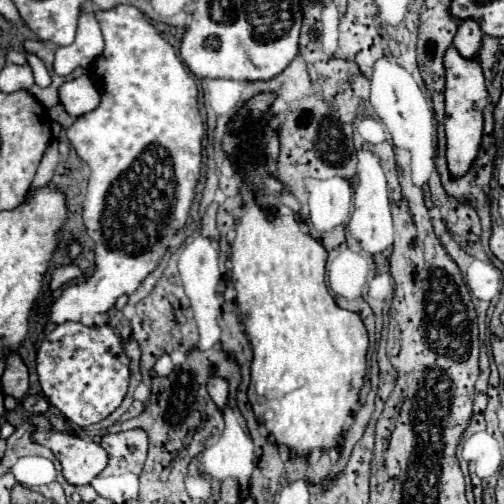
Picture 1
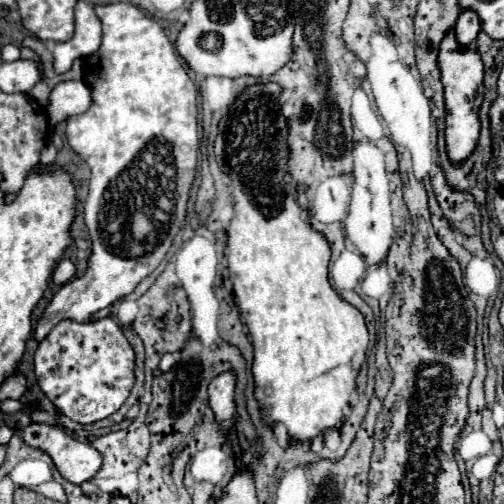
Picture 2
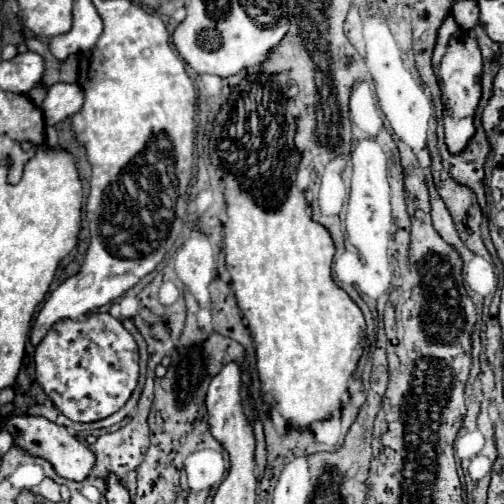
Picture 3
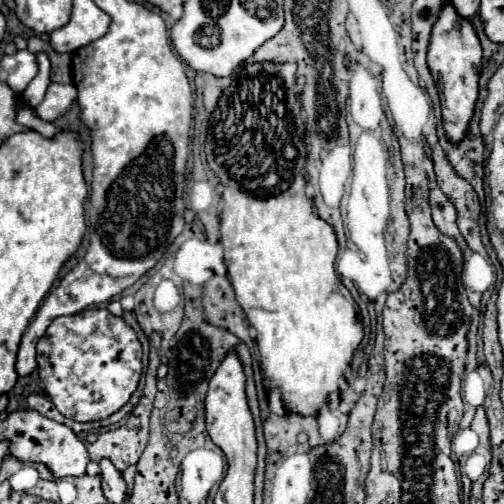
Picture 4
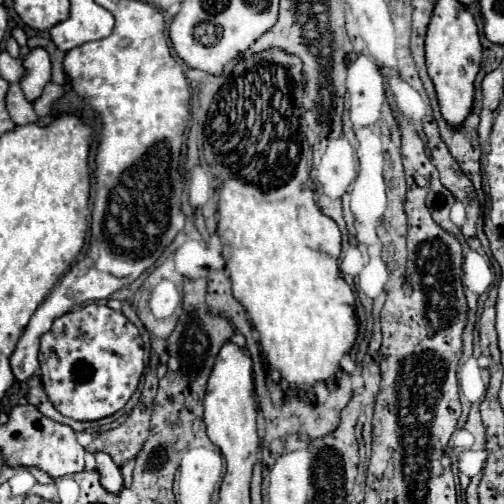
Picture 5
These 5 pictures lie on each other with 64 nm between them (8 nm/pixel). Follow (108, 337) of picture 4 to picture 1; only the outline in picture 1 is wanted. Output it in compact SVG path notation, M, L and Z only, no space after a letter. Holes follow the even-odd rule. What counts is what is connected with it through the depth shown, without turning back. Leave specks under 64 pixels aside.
M78 322L56 326L38 350L38 378L52 406L78 426L90 426L110 416L126 396L130 370L122 342L110 326L88 328Z

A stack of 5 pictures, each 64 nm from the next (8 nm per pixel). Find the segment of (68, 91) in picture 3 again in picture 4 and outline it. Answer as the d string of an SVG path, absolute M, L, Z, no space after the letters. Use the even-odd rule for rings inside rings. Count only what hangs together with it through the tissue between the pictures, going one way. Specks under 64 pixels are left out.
M50 84L46 98L36 108L36 114L46 122L54 122L56 118L64 116L72 108L74 102L76 102L74 84Z

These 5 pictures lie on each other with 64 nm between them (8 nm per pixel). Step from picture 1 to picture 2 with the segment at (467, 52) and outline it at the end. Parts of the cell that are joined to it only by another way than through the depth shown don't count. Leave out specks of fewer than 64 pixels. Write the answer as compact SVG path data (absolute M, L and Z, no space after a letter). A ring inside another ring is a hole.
M466 10L466 12L460 12L458 16L458 22L456 22L456 40L460 46L468 48L476 42L476 36L480 32L480 22L478 22L478 16L472 12L472 10Z

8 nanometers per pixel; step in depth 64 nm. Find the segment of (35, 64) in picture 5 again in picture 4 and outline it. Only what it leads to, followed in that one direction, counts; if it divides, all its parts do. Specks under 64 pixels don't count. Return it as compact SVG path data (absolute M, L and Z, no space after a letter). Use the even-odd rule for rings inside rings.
M38 54L38 74L36 78L28 84L28 88L24 90L24 102L30 106L30 108L36 108L44 94L46 94L46 88L50 84L50 62L48 62L48 56L46 54Z

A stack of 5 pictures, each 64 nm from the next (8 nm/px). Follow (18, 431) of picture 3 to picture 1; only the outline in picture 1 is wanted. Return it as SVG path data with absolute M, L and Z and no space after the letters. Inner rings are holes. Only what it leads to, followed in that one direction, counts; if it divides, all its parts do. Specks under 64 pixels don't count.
M36 430L34 440L54 452L62 464L64 478L74 486L90 484L108 464L108 452L90 438L56 430Z

